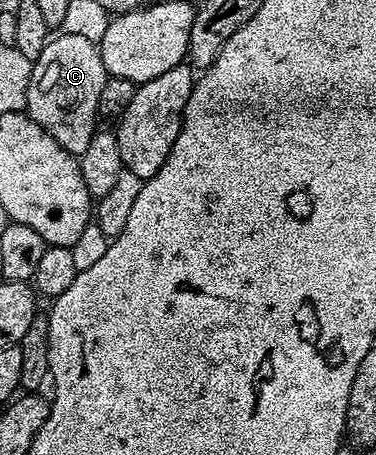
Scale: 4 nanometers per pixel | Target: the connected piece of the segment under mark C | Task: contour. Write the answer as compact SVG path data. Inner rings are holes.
M55 34L47 42L40 57L33 60L25 114L34 119L36 125L43 127L71 155L81 157L96 130L94 121L99 118L97 106L107 78L97 42L87 37Z

